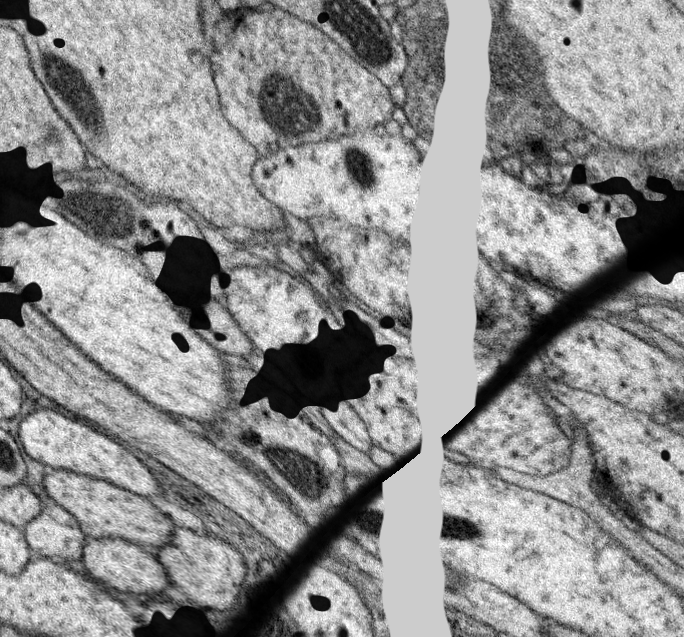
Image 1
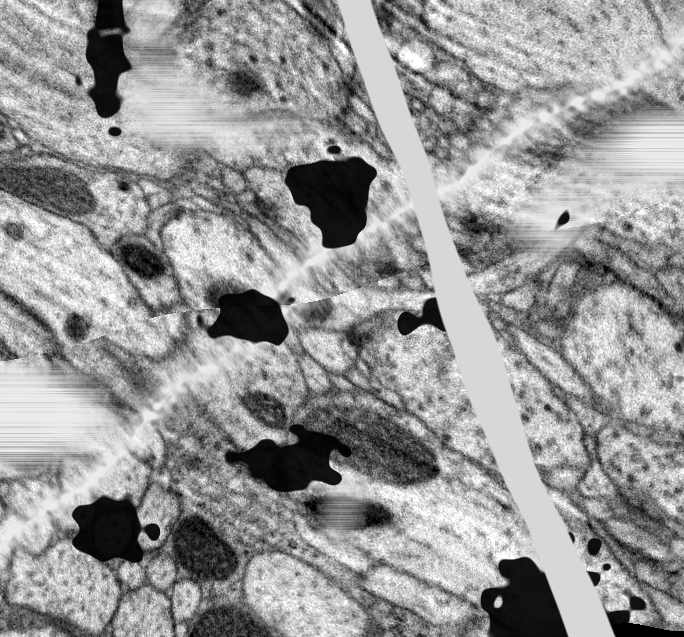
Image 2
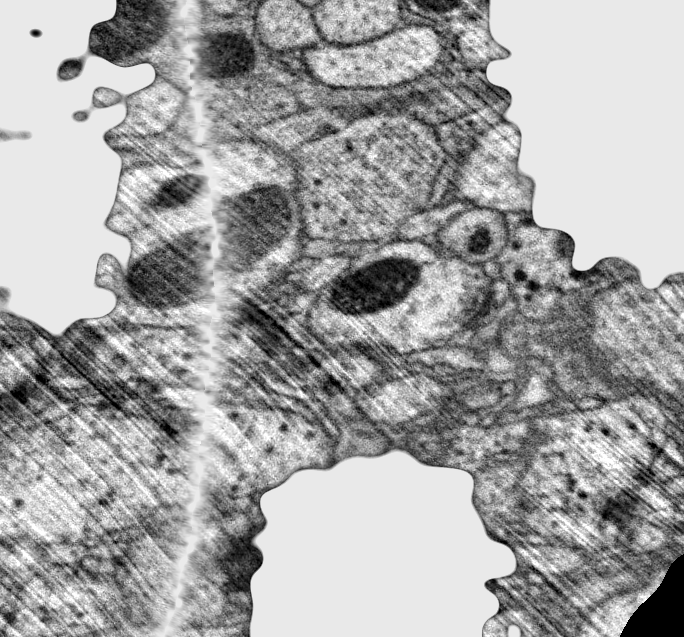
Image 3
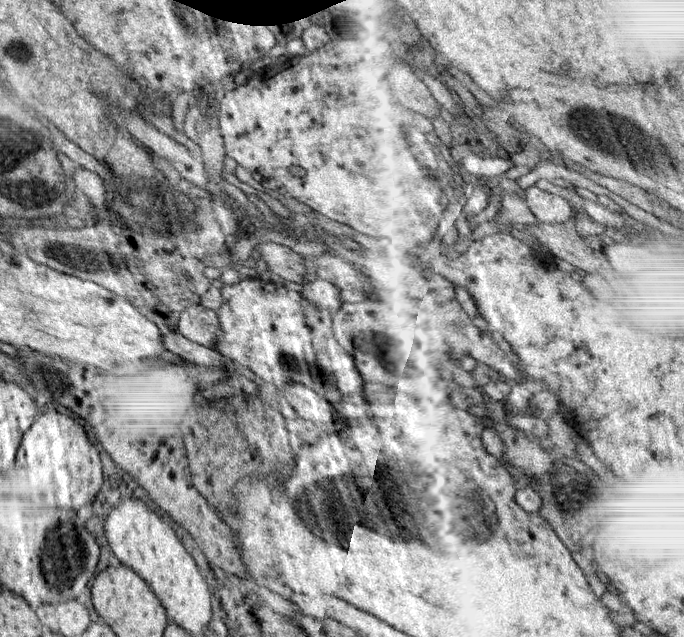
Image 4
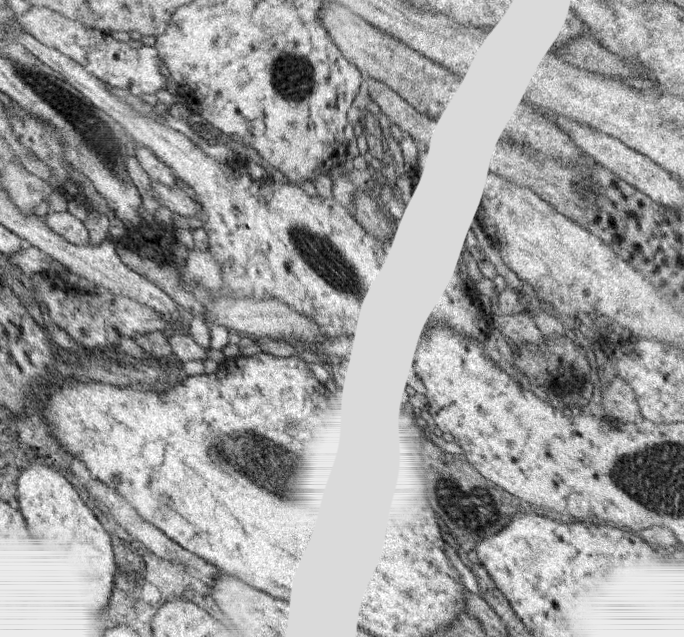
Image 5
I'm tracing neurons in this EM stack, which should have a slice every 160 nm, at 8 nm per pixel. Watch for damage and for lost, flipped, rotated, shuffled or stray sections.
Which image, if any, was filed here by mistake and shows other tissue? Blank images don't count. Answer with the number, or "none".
none

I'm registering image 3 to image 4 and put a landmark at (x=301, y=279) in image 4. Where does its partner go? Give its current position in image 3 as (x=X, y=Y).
(x=458, y=347)

